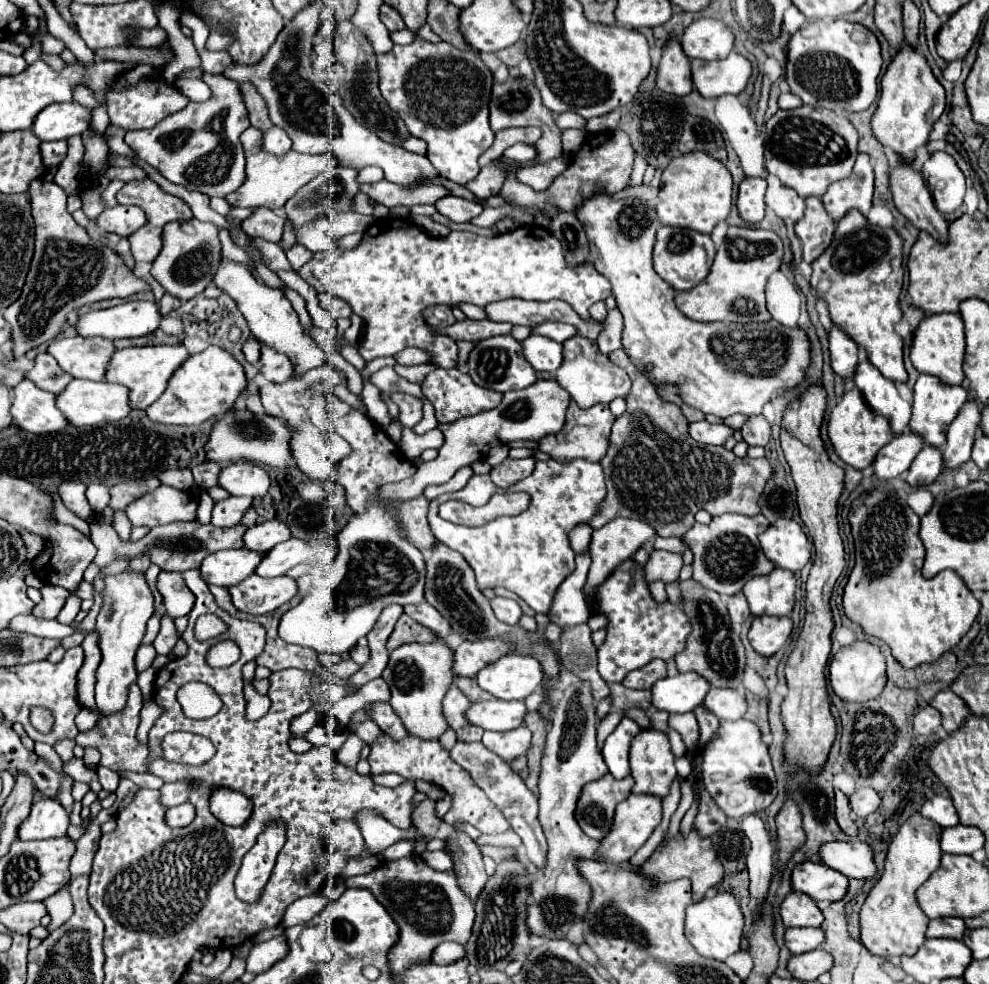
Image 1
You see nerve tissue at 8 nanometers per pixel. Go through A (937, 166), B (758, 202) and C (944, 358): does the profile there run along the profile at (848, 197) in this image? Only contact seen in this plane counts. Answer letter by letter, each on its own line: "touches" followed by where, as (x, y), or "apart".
A: apart
B: apart
C: apart

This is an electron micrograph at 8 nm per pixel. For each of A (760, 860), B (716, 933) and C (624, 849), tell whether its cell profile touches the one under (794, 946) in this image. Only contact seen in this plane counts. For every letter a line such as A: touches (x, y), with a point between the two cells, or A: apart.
A: apart
B: apart
C: apart

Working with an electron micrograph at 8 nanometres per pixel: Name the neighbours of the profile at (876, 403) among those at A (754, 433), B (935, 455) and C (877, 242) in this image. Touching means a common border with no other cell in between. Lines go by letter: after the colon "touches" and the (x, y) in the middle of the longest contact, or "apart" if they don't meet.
A: apart
B: apart
C: touches (880, 371)

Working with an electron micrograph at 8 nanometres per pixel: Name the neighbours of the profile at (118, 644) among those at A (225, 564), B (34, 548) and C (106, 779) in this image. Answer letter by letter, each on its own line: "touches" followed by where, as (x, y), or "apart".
A: apart
B: apart
C: apart

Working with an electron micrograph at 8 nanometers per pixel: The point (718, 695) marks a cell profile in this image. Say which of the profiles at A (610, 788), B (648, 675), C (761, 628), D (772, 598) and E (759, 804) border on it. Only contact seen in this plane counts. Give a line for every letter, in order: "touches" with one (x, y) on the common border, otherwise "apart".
A: apart
B: apart
C: apart
D: apart
E: touches (732, 720)

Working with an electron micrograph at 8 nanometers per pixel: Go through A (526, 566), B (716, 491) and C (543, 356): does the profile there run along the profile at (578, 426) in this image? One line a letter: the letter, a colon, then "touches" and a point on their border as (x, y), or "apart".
A: touches (573, 460)
B: touches (608, 440)
C: apart

